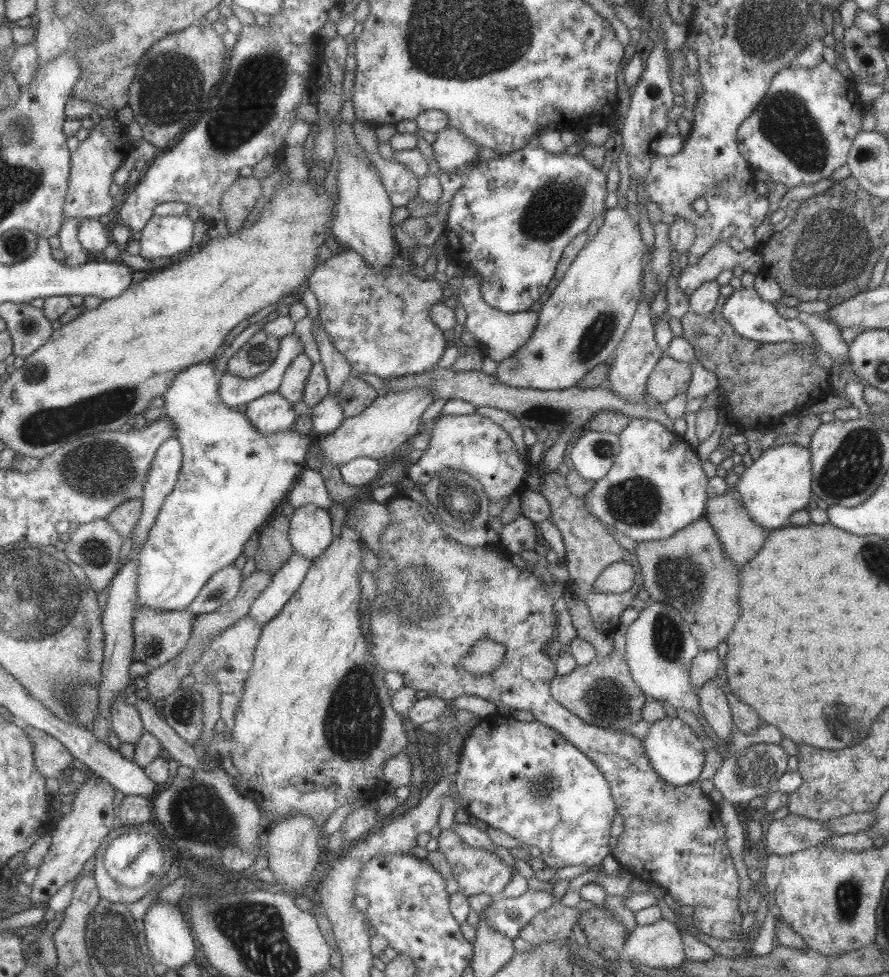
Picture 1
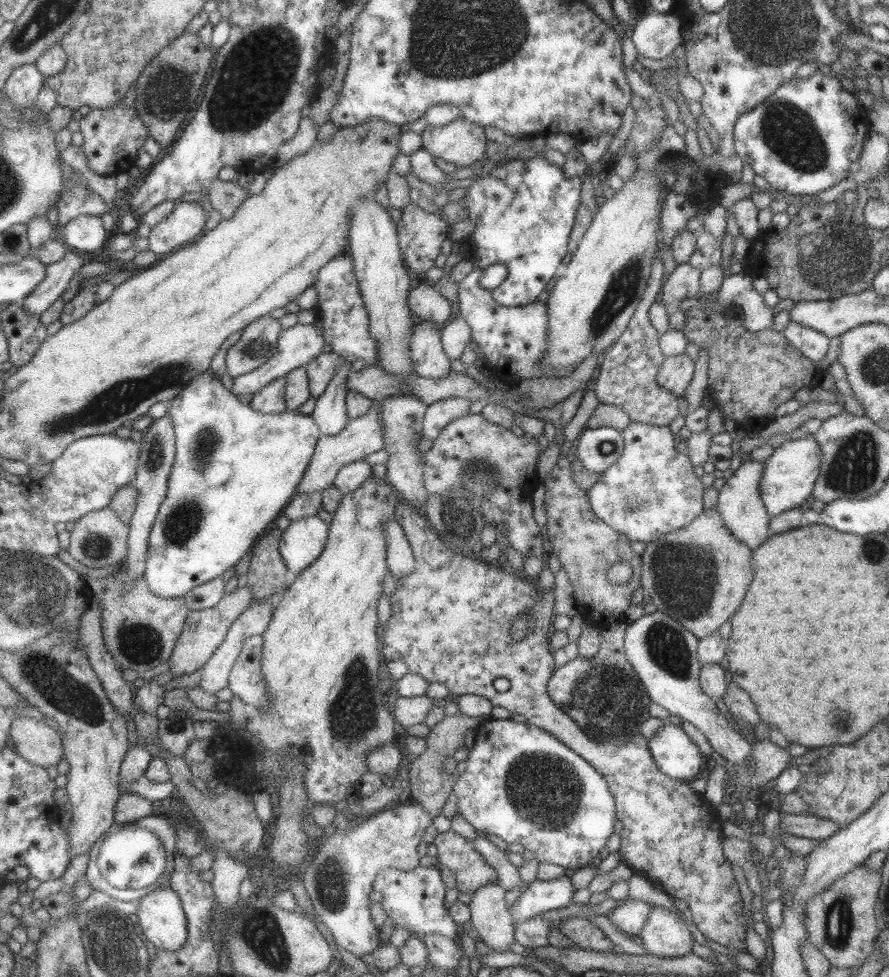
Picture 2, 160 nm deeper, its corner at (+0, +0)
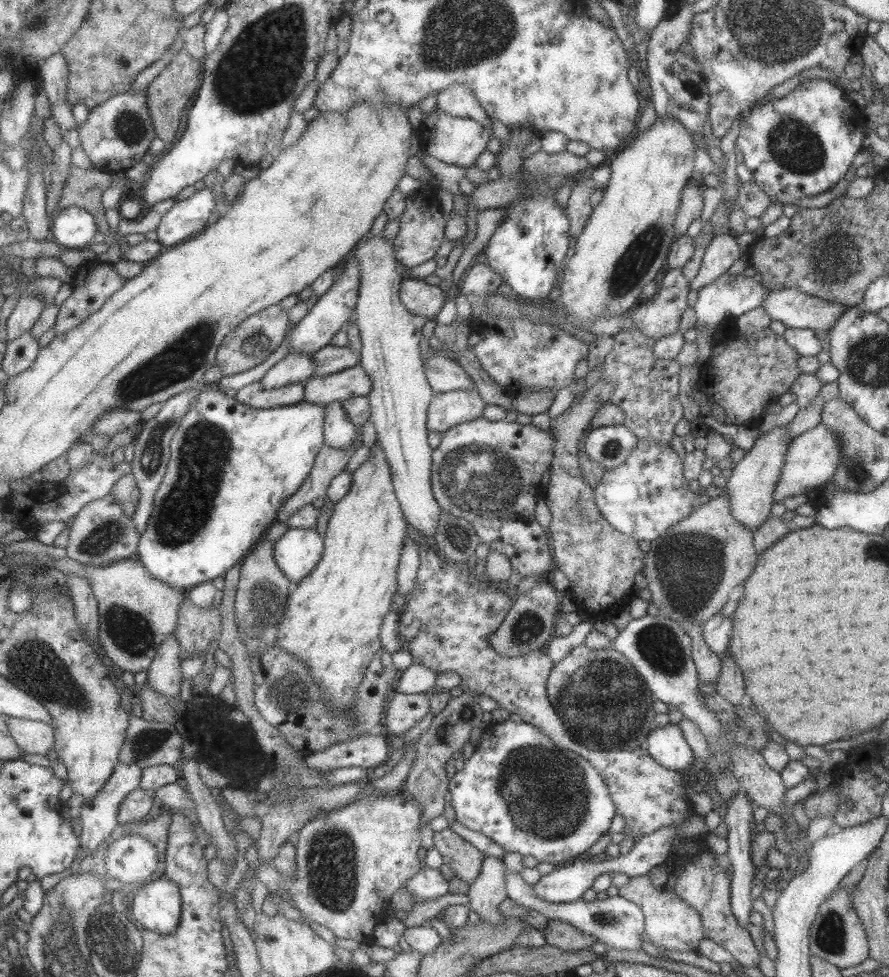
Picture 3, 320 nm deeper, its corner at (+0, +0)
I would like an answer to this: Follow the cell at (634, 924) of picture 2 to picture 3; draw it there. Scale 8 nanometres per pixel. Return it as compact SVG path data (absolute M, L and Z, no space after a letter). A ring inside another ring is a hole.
M504 866L506 895L515 903L538 912L548 920L555 920L569 924L583 935L588 935L595 939L595 943L607 945L609 949L636 950L641 951L641 934L644 932L644 917L638 905L632 904L630 900L625 900L619 895L605 897L604 899L593 899L585 901L577 899L571 903L553 904L538 899L532 891L532 885L527 884L519 873L511 873Z

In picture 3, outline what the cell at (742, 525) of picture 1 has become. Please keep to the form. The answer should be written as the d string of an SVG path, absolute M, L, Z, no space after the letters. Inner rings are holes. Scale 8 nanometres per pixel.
M777 426L760 435L752 448L736 463L731 470L731 476L726 480L724 490L727 492L729 510L733 518L751 532L770 517L771 506L774 504L773 491L783 469L789 442L785 426Z

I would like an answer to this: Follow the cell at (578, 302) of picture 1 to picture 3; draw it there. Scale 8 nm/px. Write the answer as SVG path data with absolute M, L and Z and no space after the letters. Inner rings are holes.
M671 115L656 116L653 124L623 150L610 154L609 179L604 185L602 199L592 208L574 246L572 256L563 264L560 295L555 304L563 307L571 322L590 323L597 319L617 316L635 307L641 300L640 292L647 281L659 279L666 268L669 247L676 240L673 232L681 189L694 174L696 145L690 132Z

